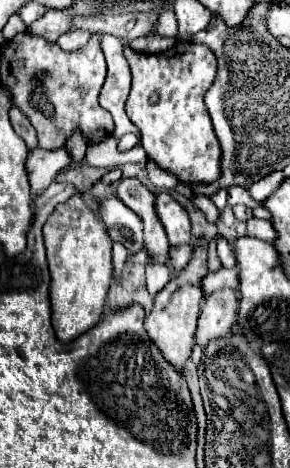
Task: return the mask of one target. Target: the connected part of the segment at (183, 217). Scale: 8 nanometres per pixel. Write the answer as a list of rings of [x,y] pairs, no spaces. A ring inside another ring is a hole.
[[[162,191],[156,201],[156,213],[166,229],[170,245],[178,243],[190,243],[192,231],[190,231],[190,217],[188,211],[170,195],[170,191]]]

